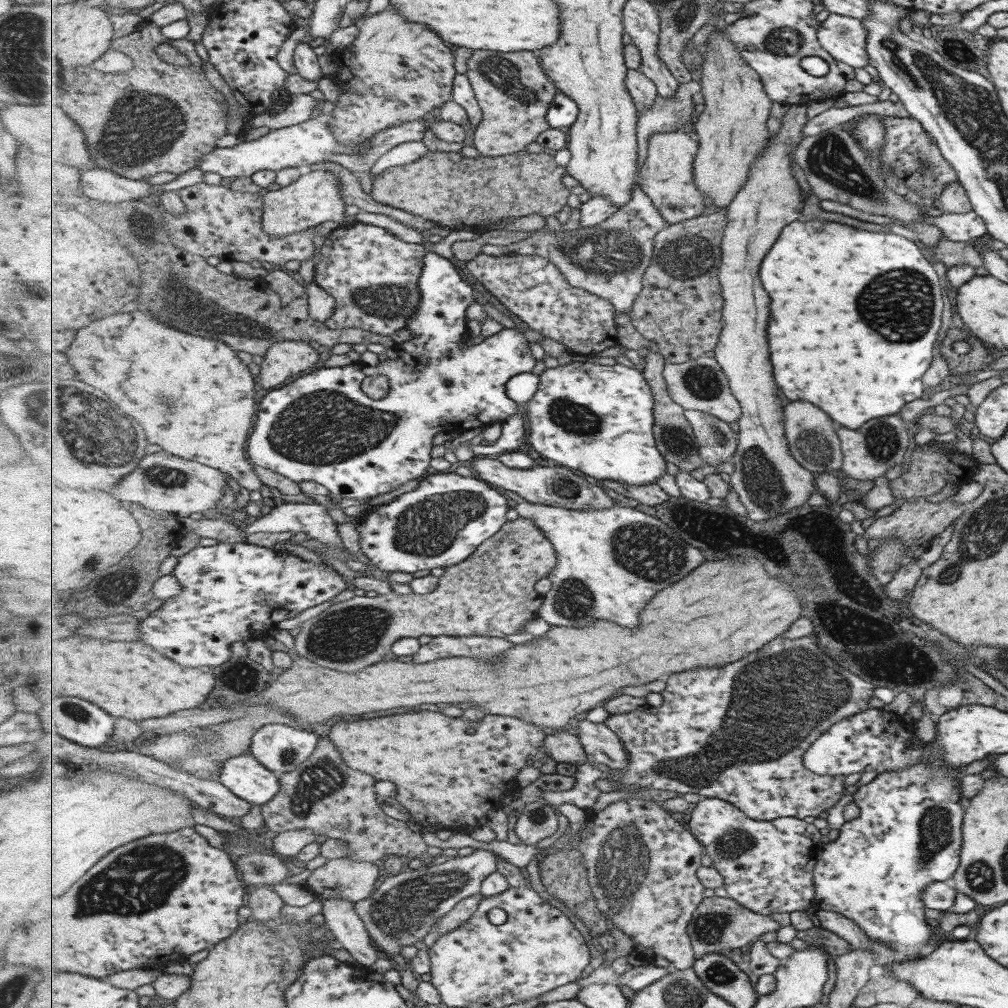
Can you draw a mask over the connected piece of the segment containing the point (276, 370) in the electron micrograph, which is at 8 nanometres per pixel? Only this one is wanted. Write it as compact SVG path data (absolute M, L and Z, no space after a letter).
M278 341L260 360L259 386L263 386L265 391L269 388L279 389L285 386L291 374L297 376L309 368L314 368L317 362L319 352L304 341Z

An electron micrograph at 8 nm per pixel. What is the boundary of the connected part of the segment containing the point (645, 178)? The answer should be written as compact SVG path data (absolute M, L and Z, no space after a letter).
M683 130L655 132L649 138L649 156L643 168L640 168L640 185L664 216L668 226L699 217L707 210L708 195L704 194L695 183L693 164L699 154L699 148L699 141L690 138Z

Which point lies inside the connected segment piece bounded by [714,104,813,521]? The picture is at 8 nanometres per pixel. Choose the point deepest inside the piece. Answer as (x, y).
(769, 481)

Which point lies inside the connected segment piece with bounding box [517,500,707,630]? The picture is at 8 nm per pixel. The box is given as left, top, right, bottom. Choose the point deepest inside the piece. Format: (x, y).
(612, 562)

